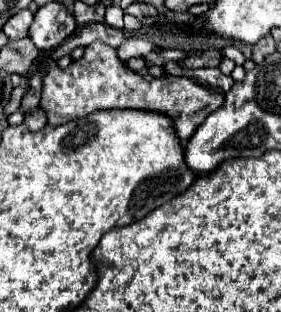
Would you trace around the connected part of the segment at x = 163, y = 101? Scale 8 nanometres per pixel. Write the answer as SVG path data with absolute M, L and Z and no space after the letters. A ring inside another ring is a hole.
M96 40L84 48L84 56L74 60L66 70L62 70L54 58L40 64L42 74L42 98L40 108L46 112L48 126L60 126L62 122L84 118L94 110L112 108L134 108L164 114L172 120L176 136L184 142L194 130L206 120L206 116L224 104L224 96L214 92L210 86L196 84L186 76L166 76L158 80L144 80L138 72L130 70L120 58L116 48Z

